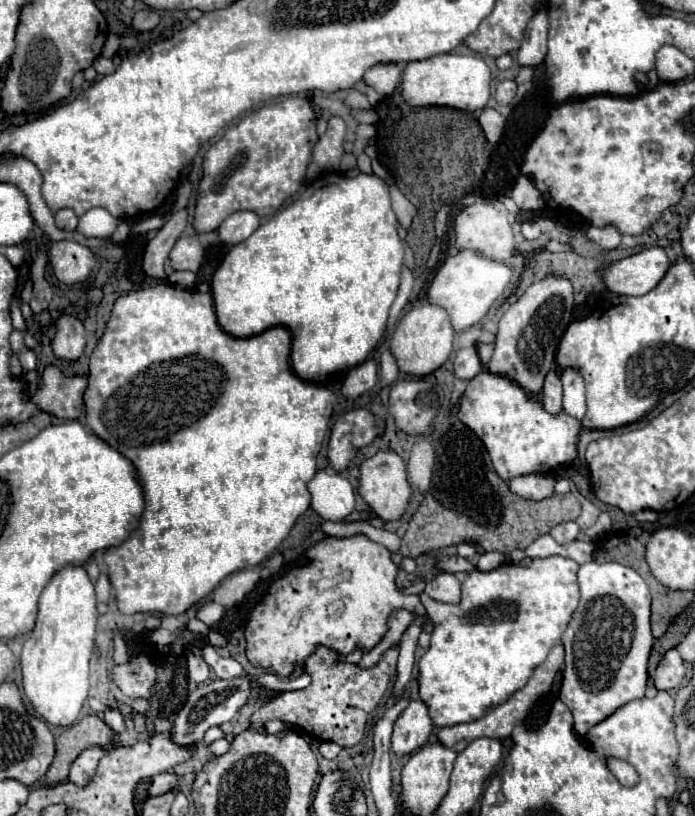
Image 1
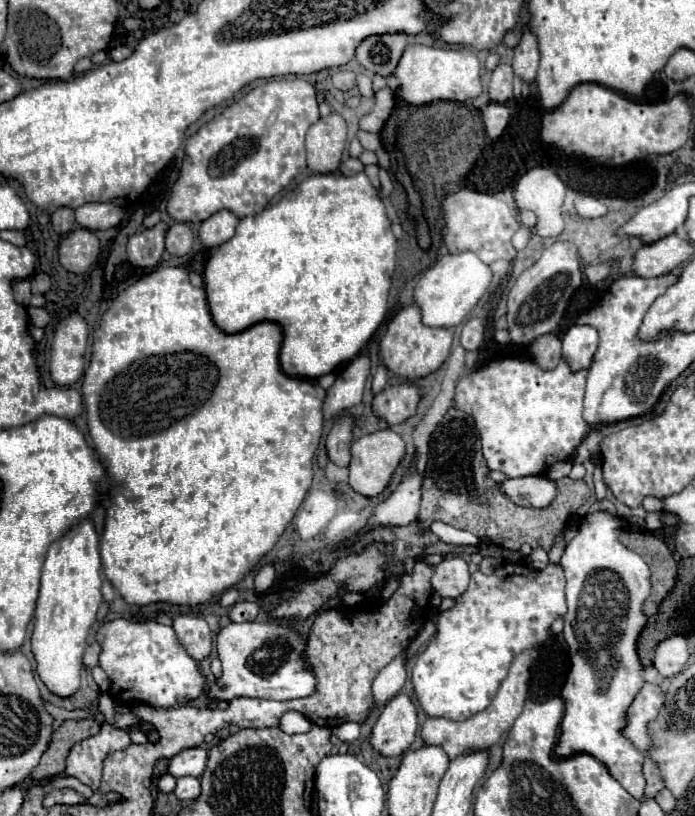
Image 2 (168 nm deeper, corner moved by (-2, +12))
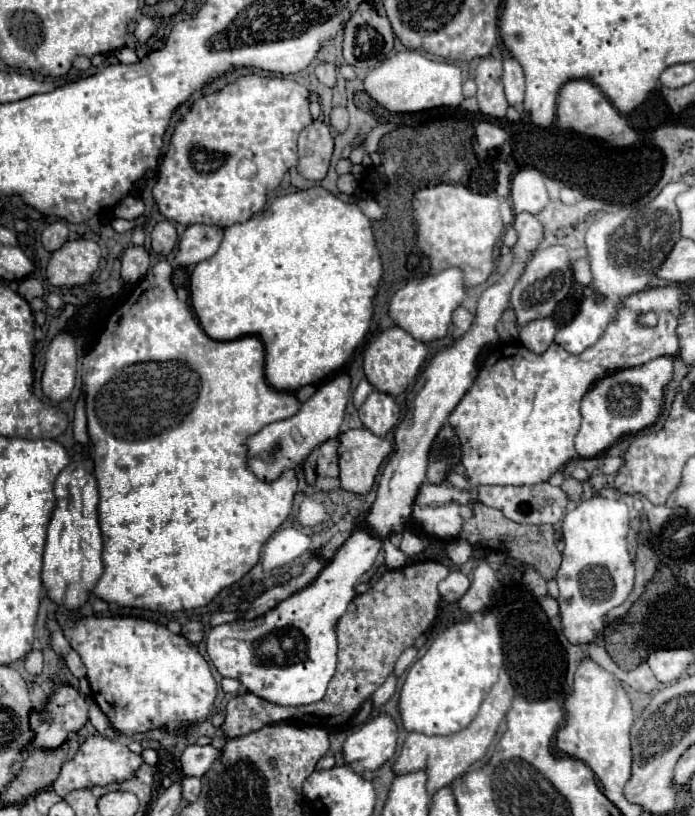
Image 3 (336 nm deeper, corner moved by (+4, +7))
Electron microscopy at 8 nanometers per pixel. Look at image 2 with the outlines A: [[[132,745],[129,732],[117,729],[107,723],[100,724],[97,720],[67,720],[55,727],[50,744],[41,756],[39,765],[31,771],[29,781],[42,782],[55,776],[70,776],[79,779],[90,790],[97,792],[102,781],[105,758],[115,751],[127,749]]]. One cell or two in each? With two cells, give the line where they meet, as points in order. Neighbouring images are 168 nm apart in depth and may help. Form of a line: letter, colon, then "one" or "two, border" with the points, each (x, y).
A: two, border (101, 725), (96, 733), (80, 740), (69, 750), (63, 774)

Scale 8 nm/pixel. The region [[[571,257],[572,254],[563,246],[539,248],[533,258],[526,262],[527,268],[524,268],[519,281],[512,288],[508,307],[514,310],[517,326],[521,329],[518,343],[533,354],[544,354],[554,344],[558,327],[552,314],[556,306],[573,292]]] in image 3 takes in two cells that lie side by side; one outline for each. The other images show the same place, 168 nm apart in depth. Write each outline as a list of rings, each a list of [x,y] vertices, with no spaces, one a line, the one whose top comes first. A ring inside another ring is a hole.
[[[547,246],[547,248],[539,248],[533,254],[533,258],[526,262],[527,268],[524,268],[519,281],[513,286],[508,305],[514,310],[519,328],[528,326],[530,322],[552,317],[556,306],[572,294],[571,284],[574,286],[574,282],[571,262],[569,262],[571,257],[572,254],[563,246]]]
[[[547,317],[520,329],[518,343],[533,354],[541,355],[554,344],[558,327],[552,317]]]

